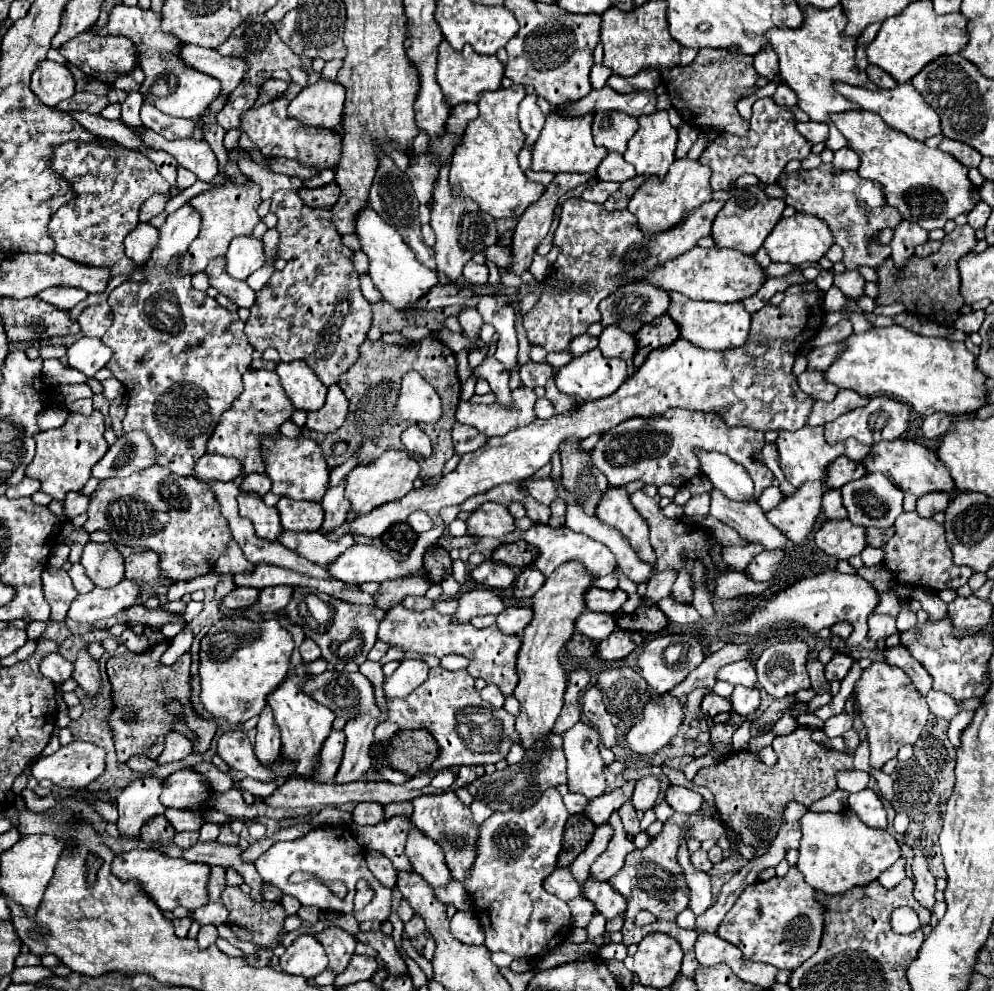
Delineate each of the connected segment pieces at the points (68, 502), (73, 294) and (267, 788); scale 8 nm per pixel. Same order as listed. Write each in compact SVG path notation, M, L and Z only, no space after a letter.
M70 492L64 498L64 516L66 518L74 518L78 514L84 514L88 508L88 496L84 496L82 492Z
M54 286L54 288L48 288L48 290L42 290L38 294L40 300L60 308L60 310L70 310L74 308L80 300L84 300L88 296L88 292L84 290L76 290L76 288L66 288L66 286Z
M247 777L239 781L239 785L242 789L245 789L252 795L268 797L278 786L281 786L286 780L287 778L278 778L273 782L264 783Z

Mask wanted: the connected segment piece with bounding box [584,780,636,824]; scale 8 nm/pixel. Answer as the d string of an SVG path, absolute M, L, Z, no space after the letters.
M630 780L630 782L626 782L622 788L616 788L616 790L612 790L612 792L606 792L606 794L598 796L598 798L592 798L590 804L586 806L584 814L586 814L594 824L604 824L604 822L608 822L612 810L620 808L626 800L630 800L634 786L636 786L636 782Z

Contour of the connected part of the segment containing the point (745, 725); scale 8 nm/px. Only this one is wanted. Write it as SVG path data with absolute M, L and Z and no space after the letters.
M749 721L743 722L732 737L733 750L743 750L751 738L750 735L751 723Z

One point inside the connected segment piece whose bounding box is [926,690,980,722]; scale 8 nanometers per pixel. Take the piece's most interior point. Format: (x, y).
(942, 705)

